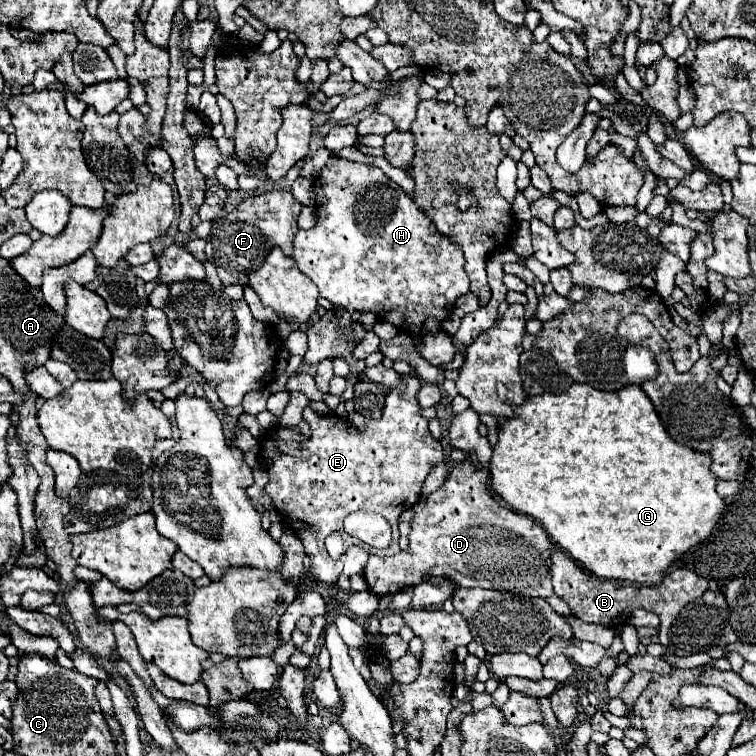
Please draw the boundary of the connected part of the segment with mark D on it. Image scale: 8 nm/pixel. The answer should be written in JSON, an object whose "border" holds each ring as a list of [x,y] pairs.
{"border":[[[470,459],[460,461],[450,471],[446,483],[432,495],[428,495],[422,511],[412,519],[412,533],[408,549],[400,551],[394,557],[376,557],[370,555],[366,565],[366,583],[376,595],[392,595],[406,587],[414,587],[422,583],[424,575],[428,577],[448,577],[460,587],[482,587],[496,591],[514,591],[526,597],[542,597],[550,601],[550,605],[564,617],[570,617],[572,611],[560,599],[550,583],[550,567],[552,567],[552,551],[556,545],[550,541],[546,531],[526,515],[514,513],[510,507],[500,505],[492,495],[488,495],[488,469],[482,465],[474,465]]]}

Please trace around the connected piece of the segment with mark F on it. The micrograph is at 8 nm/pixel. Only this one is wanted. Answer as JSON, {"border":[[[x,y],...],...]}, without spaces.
{"border":[[[270,191],[270,193],[252,195],[244,199],[226,217],[214,219],[212,231],[206,237],[206,241],[218,245],[218,249],[206,249],[206,257],[216,267],[220,281],[224,285],[232,285],[232,283],[246,285],[248,275],[262,265],[264,257],[274,245],[282,247],[286,255],[292,255],[292,241],[298,231],[296,219],[300,211],[302,205],[292,197],[290,191]]]}

